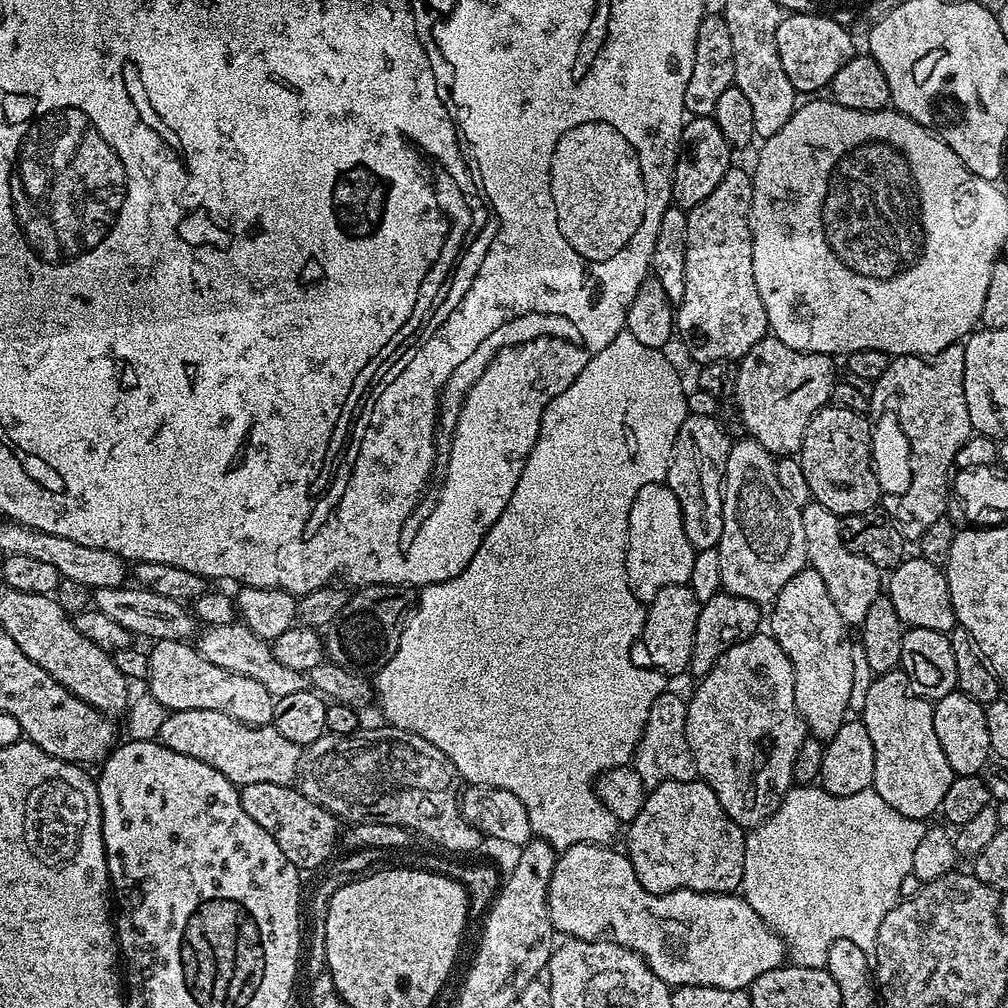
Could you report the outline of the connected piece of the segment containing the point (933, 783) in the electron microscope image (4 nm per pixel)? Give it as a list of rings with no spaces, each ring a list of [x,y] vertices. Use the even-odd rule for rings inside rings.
[[[903,670],[881,672],[876,680],[864,692],[864,713],[862,719],[866,731],[870,733],[870,742],[874,742],[874,778],[872,787],[898,814],[906,818],[927,821],[928,816],[940,812],[942,798],[946,798],[946,790],[950,790],[950,782],[954,773],[950,762],[946,762],[946,754],[942,754],[942,746],[938,746],[938,734],[934,734],[934,718],[932,704],[922,696],[915,696]]]

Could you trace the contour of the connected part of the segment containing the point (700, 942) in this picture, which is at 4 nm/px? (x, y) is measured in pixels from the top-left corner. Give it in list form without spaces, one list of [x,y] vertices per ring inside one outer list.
[[[575,844],[557,855],[548,887],[548,909],[557,933],[565,932],[565,937],[577,940],[607,938],[626,946],[637,952],[648,963],[648,968],[670,986],[697,984],[747,990],[762,974],[785,963],[784,939],[745,902],[743,895],[691,892],[683,888],[659,896],[638,882],[638,874],[634,874],[627,855],[614,849],[602,844]]]

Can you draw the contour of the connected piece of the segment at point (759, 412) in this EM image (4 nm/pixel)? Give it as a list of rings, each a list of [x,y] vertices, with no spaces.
[[[771,334],[750,346],[748,353],[736,365],[738,386],[734,397],[734,405],[740,411],[740,420],[748,431],[745,433],[777,458],[799,453],[806,438],[806,426],[810,426],[814,414],[818,414],[831,401],[832,387],[838,382],[836,364],[833,357],[817,352],[799,352]]]

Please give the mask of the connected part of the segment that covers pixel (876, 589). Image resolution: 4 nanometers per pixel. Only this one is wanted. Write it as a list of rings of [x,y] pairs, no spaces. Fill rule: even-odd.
[[[809,502],[800,508],[802,518],[802,531],[806,533],[806,554],[808,564],[818,570],[822,582],[826,582],[826,591],[830,593],[831,600],[842,614],[845,624],[858,626],[866,618],[875,600],[882,595],[882,572],[862,554],[854,554],[842,542],[840,533],[841,517],[835,516],[826,506]]]

